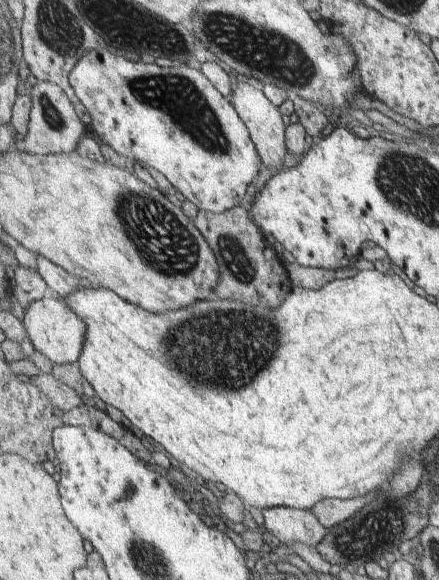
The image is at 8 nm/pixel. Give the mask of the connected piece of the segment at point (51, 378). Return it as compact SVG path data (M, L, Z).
M43 373L31 379L37 382L37 386L53 400L55 406L59 406L65 411L73 410L84 404L81 399L82 395L78 394L73 386L69 386L63 380L59 380L57 376Z

